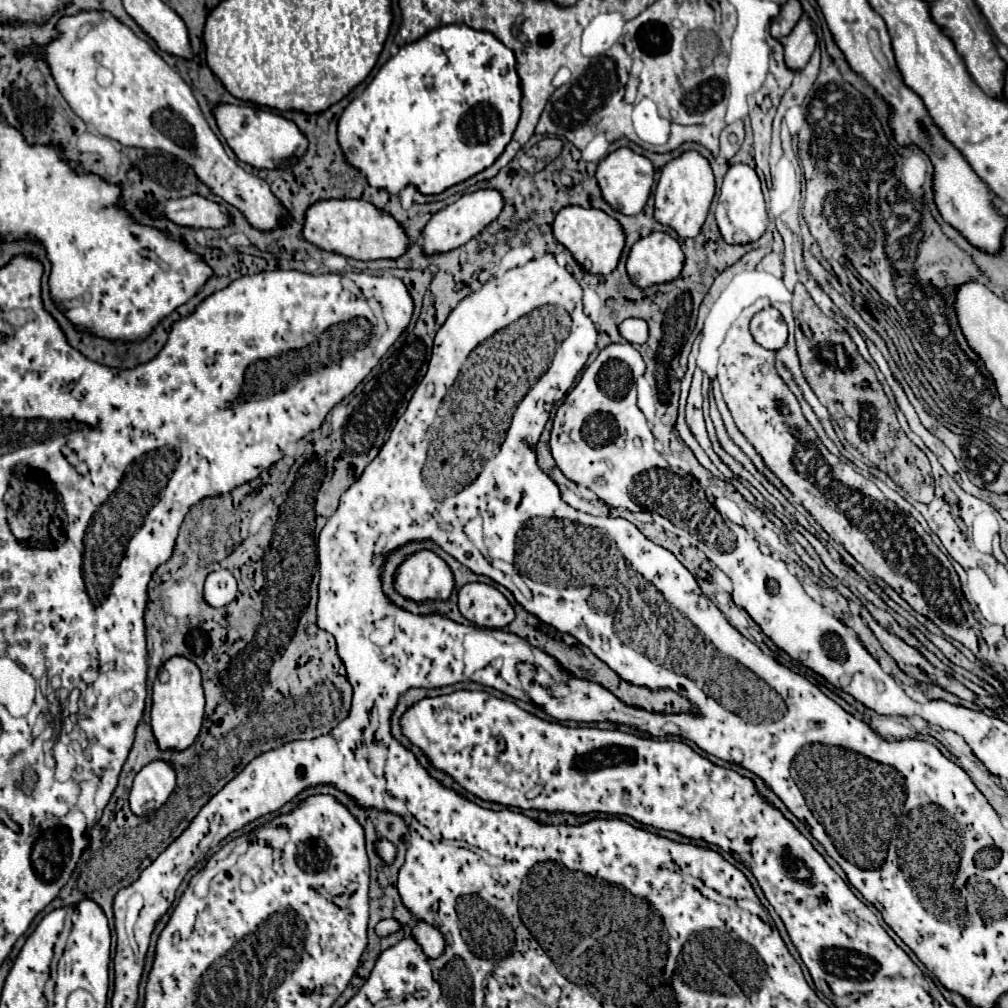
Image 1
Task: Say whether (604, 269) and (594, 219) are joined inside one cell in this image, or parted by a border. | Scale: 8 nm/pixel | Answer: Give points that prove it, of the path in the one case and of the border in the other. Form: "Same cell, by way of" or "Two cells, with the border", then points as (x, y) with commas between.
Same cell, by way of (592, 245)

